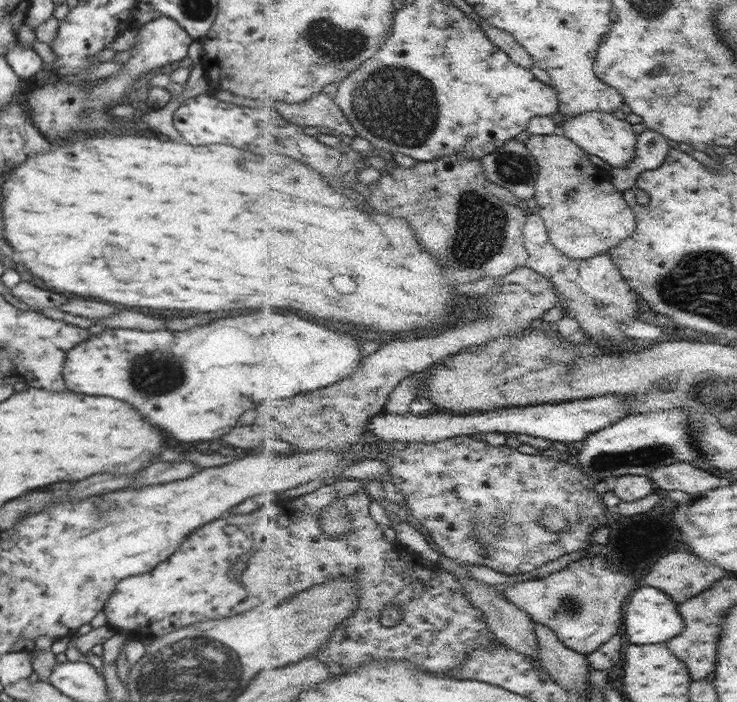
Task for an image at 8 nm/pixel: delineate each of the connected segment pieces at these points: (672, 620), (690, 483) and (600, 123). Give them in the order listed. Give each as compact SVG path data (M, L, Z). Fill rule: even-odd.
M650 585L641 587L630 598L625 607L625 626L623 633L626 634L629 644L658 644L668 643L680 636L686 630L687 624L678 604L672 596L666 596L664 590Z
M688 462L657 468L650 478L658 484L658 488L684 490L684 492L690 492L690 494L704 494L704 492L720 486L718 476L708 474L706 470L696 468L694 464L688 464Z
M590 111L577 117L569 117L562 123L564 134L582 145L586 152L601 157L612 167L627 167L638 156L639 135L628 120L616 118L614 114L604 111Z

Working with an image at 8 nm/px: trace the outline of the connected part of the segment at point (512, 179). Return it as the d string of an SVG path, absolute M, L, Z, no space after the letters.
M515 138L485 156L483 163L490 181L509 188L524 203L537 196L541 166L527 143Z

